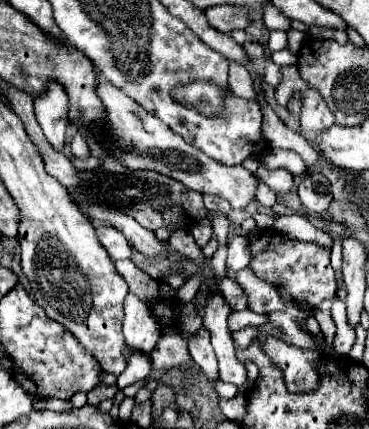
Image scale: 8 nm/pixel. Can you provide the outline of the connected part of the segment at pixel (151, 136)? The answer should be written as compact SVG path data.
M99 78L97 94L103 100L107 118L109 118L109 142L99 144L95 136L87 134L87 130L79 130L81 136L85 136L93 156L97 158L113 156L131 170L155 170L159 174L165 174L181 182L187 190L221 196L231 204L231 208L245 208L255 200L257 186L259 186L259 180L255 174L251 174L243 166L221 164L209 158L207 154L203 154L199 148L193 148L193 144L185 142L181 136L169 130L169 126L165 126L153 114L145 112L137 102L129 100L129 96L125 96L121 90L111 88L111 84L105 78Z

